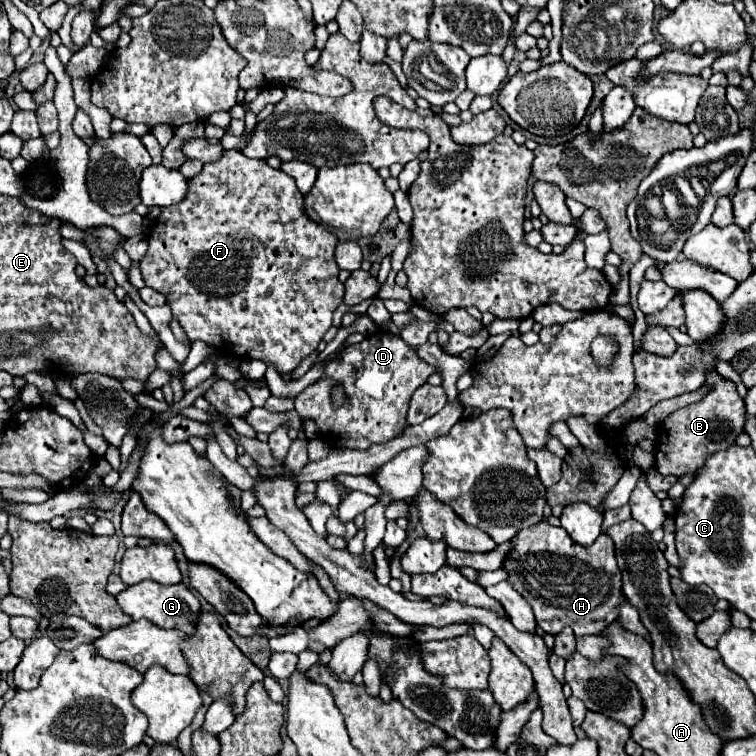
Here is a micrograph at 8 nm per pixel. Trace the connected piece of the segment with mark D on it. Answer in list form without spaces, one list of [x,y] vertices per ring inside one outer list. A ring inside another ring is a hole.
[[[379,329],[361,343],[348,346],[335,361],[331,361],[323,377],[297,395],[295,409],[301,419],[313,419],[317,423],[327,445],[369,449],[375,443],[385,443],[403,433],[411,395],[417,387],[427,383],[433,373],[437,373],[435,367],[423,363],[403,339]],[[333,385],[341,385],[347,397],[341,407],[333,407]]]

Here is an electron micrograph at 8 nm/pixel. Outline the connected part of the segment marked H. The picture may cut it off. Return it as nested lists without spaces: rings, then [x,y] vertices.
[[[535,523],[523,531],[519,531],[519,535],[513,537],[513,551],[507,555],[503,569],[509,571],[509,583],[515,587],[515,591],[519,591],[529,605],[535,611],[537,617],[537,625],[551,635],[557,635],[563,627],[573,627],[577,637],[585,637],[585,635],[597,635],[599,631],[603,631],[609,623],[613,623],[619,617],[619,603],[623,601],[623,591],[621,591],[621,571],[617,567],[617,559],[615,559],[615,547],[609,535],[601,533],[597,537],[597,541],[589,547],[583,547],[579,543],[575,543],[567,531],[563,531],[563,527],[553,527],[549,523]]]

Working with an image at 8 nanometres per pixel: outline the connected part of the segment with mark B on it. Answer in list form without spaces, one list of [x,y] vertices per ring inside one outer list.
[[[711,371],[707,373],[707,385],[711,385],[707,397],[703,397],[699,403],[677,409],[663,421],[663,433],[657,437],[659,443],[655,451],[655,467],[661,475],[675,475],[679,479],[687,473],[695,473],[699,467],[703,467],[707,455],[725,451],[735,443],[737,435],[743,433],[745,403],[737,393],[735,383],[721,377],[717,371]]]

